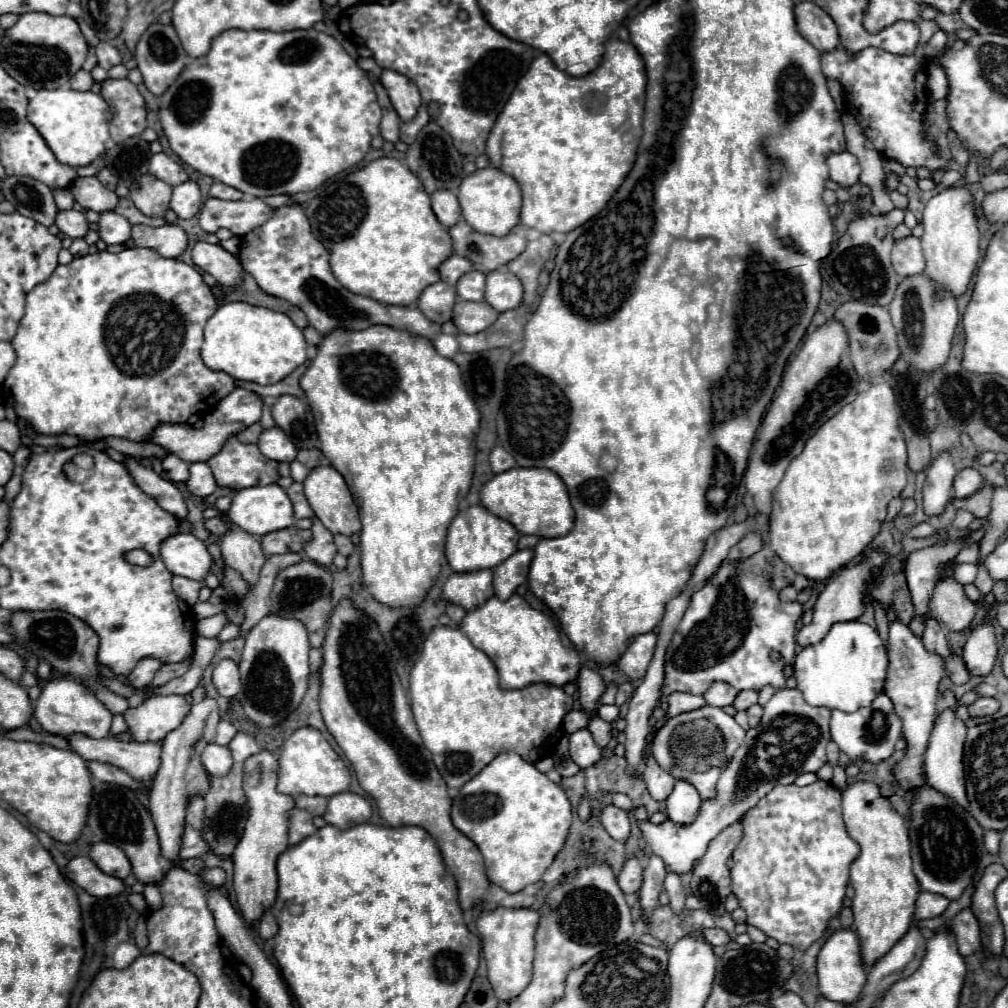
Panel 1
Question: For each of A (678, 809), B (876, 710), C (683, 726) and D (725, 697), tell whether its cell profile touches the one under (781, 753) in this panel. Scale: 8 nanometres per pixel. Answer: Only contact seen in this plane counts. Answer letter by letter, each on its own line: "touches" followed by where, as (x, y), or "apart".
A: touches (688, 823)
B: touches (828, 725)
C: touches (725, 768)
D: apart

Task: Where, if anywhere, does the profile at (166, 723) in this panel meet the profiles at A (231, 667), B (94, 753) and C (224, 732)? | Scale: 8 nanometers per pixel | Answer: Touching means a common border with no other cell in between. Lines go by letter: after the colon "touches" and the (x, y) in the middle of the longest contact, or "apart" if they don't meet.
A: apart
B: touches (147, 741)
C: apart

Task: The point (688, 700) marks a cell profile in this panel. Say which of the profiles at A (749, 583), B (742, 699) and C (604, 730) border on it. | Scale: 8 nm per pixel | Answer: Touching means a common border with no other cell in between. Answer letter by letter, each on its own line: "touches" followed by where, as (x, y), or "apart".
A: touches (685, 692)
B: apart
C: apart

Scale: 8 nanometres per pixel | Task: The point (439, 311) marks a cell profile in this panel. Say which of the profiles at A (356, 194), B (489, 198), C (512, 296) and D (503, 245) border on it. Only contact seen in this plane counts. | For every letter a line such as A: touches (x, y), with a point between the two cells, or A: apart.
A: touches (424, 289)
B: apart
C: apart
D: apart

